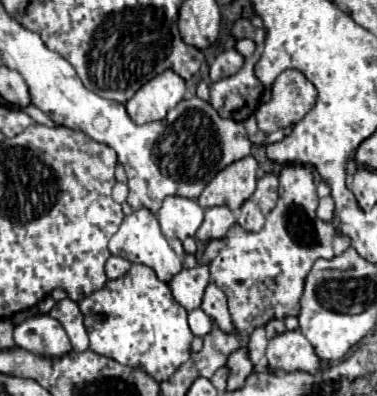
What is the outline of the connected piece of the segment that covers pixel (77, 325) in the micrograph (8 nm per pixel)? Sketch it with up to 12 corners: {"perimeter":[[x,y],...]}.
{"perimeter":[[64,298],[48,314],[60,320],[74,352],[88,350],[84,314]]}

